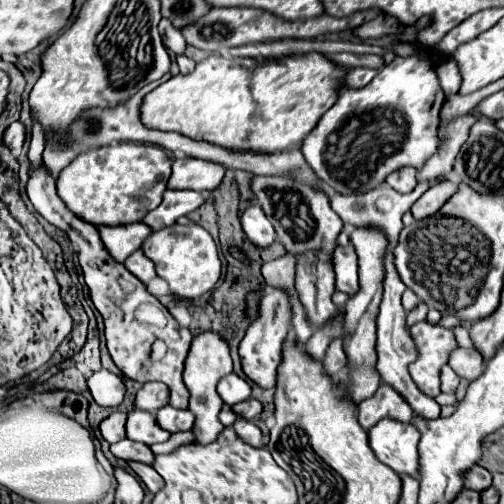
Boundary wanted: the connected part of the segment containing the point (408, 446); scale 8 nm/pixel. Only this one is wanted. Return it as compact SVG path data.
M379 420L369 430L369 444L375 456L389 464L395 472L403 476L413 476L419 480L419 432L413 424L403 424L397 420Z

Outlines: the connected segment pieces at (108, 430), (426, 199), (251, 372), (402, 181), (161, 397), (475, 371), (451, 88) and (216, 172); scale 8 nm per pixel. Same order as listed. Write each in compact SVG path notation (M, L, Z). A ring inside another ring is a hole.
M115 410L109 418L105 418L105 420L101 422L101 426L99 426L101 436L103 436L109 444L123 440L123 438L125 438L125 420L127 420L127 414Z
M441 180L439 184L431 186L413 206L411 206L411 214L415 220L421 220L433 212L437 212L437 208L441 208L441 204L445 204L445 200L449 200L449 196L453 196L453 192L457 190L457 184L451 180Z
M267 288L259 300L257 316L251 320L239 344L243 372L261 388L275 388L277 384L277 368L281 366L283 360L283 344L287 340L287 334L293 328L291 318L293 318L293 310L291 310L289 294L283 288Z
M407 166L407 168L399 168L399 170L391 172L385 182L387 182L391 188L395 188L397 192L407 194L407 192L411 192L411 190L415 188L415 184L417 184L417 170L415 170L415 168L409 168L409 166Z
M147 382L135 398L135 408L137 410L147 410L155 414L159 408L169 404L169 388L161 382Z
M455 348L449 356L449 366L455 370L457 376L467 378L469 382L477 380L477 376L481 376L483 372L483 358L477 350L473 348Z
M453 58L445 60L439 64L439 82L441 82L441 88L445 92L445 96L451 96L451 94L457 94L459 90L459 84L461 84L461 76L457 72L457 64Z
M175 158L173 174L169 178L169 188L173 190L197 190L197 192L213 192L225 176L225 168L211 160L201 158Z

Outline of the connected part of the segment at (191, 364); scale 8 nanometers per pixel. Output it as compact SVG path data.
M205 330L193 338L183 372L191 398L219 398L215 386L231 370L229 344L219 332Z

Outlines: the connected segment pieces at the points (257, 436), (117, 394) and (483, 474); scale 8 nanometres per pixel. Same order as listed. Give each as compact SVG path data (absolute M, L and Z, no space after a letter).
M237 418L235 424L233 424L233 428L235 428L237 436L243 438L243 442L247 442L247 444L251 444L255 448L261 446L261 430L253 422L247 422L247 420Z
M99 370L95 372L89 380L87 386L91 390L93 400L103 406L103 408L115 408L123 402L125 398L125 384L119 376L115 376L109 370Z
M475 464L473 468L469 468L463 474L463 486L465 488L471 488L471 490L477 490L477 492L489 488L491 482L493 482L493 474L487 468L479 466L479 464Z

